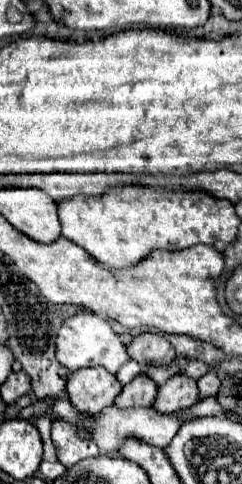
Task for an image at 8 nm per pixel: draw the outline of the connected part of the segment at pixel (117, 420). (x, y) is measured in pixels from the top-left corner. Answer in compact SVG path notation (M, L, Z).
M109 406L107 410L99 412L93 416L91 424L83 424L81 428L85 428L87 432L91 432L91 436L95 438L95 442L99 442L99 450L101 452L113 452L119 442L123 438L127 438L127 434L135 434L137 438L143 438L143 442L153 444L157 448L165 448L171 438L175 436L177 428L181 426L179 420L167 416L167 414L159 414L153 408L135 408L135 410L119 410L117 406Z

